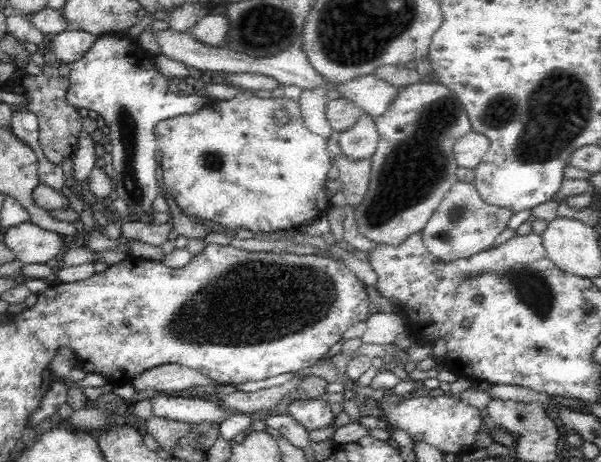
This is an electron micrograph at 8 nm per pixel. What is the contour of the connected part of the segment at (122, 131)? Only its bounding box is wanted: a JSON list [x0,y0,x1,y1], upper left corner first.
[65,31,211,223]

